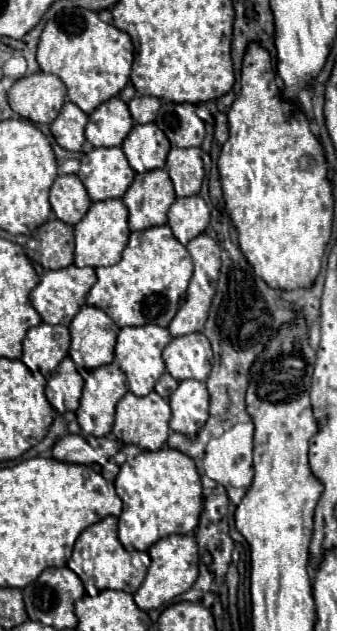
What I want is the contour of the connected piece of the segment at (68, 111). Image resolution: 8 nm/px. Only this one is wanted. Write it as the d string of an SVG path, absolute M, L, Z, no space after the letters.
M65 102L59 116L51 122L49 128L61 148L79 152L85 142L85 134L83 134L85 124L87 124L87 114L77 104Z

